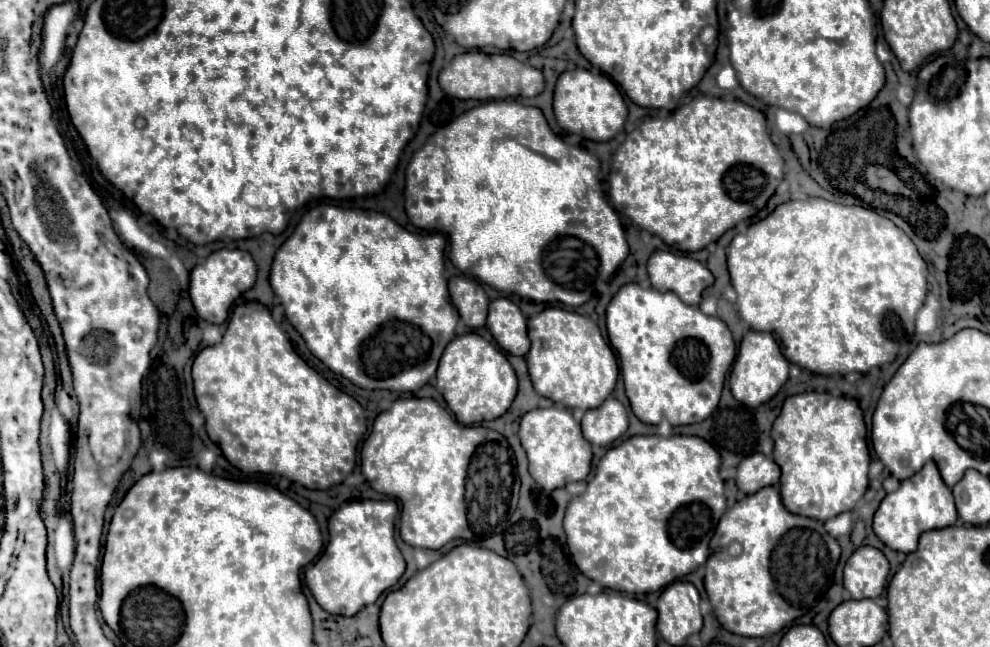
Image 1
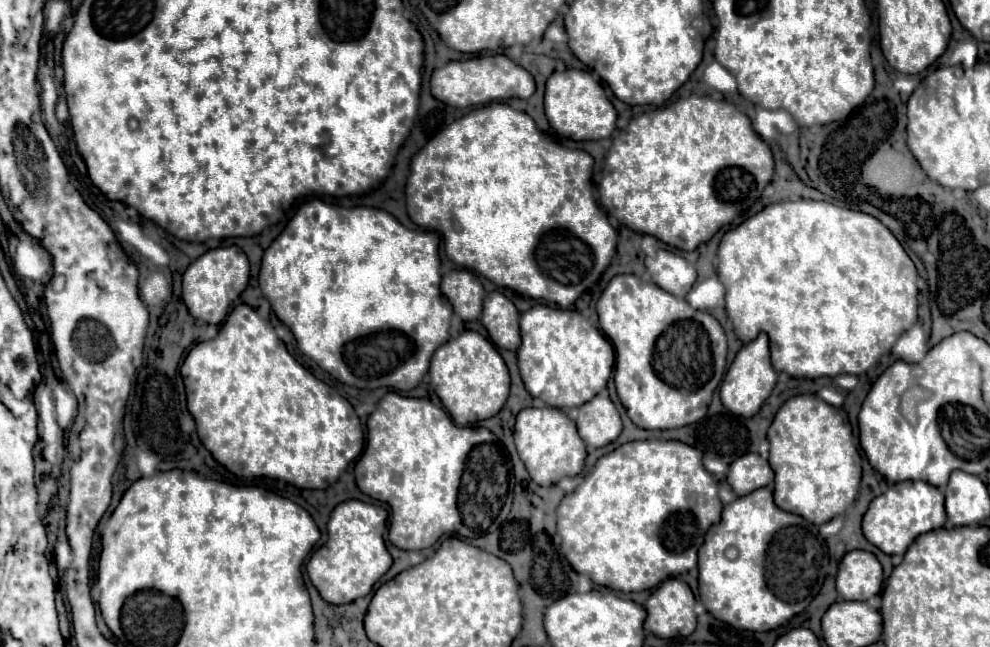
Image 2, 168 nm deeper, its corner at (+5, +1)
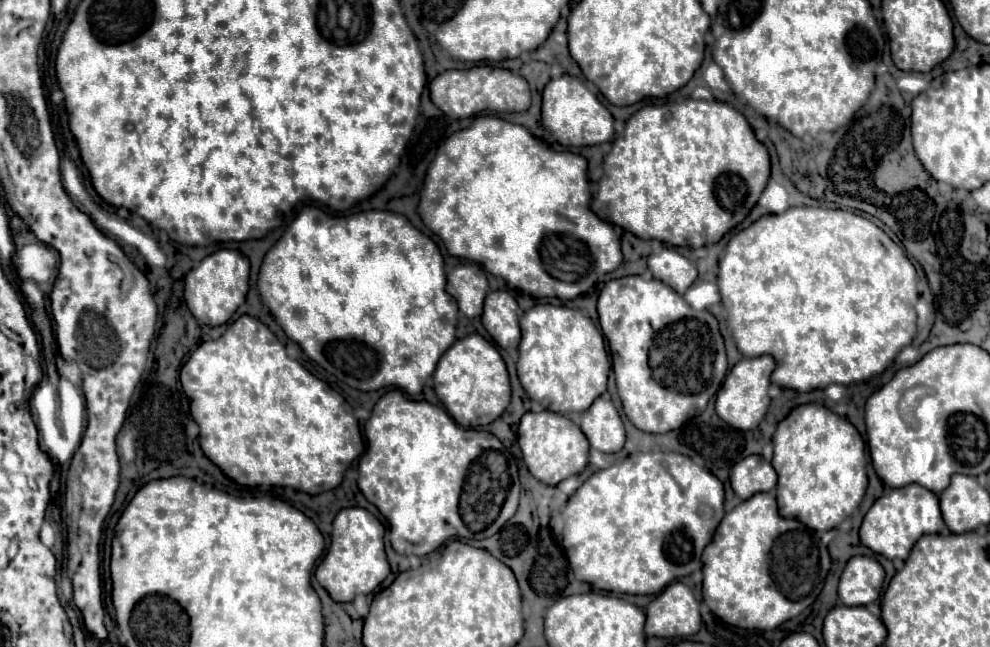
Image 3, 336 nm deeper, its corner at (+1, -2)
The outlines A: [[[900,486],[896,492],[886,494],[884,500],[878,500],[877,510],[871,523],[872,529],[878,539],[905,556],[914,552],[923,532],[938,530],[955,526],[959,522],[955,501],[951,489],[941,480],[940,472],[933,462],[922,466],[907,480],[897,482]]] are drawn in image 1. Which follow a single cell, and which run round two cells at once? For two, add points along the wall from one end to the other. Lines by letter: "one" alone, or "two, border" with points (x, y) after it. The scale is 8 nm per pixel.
A: one

